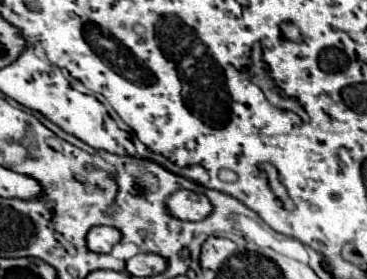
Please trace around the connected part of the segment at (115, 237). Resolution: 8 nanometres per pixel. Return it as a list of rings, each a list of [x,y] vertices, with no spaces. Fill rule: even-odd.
[[[95,226],[87,234],[89,250],[103,252],[103,254],[109,254],[119,240],[121,240],[121,232],[111,226]]]

